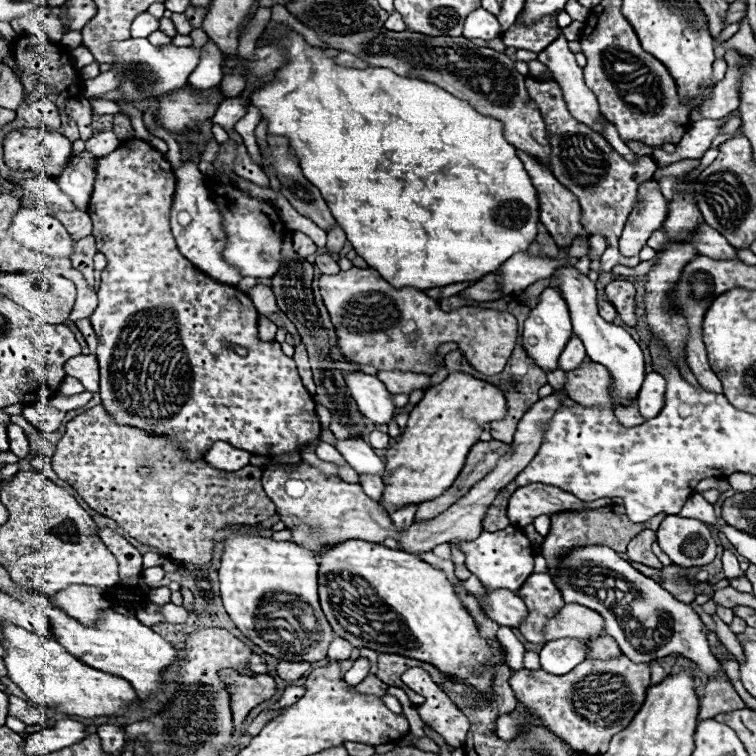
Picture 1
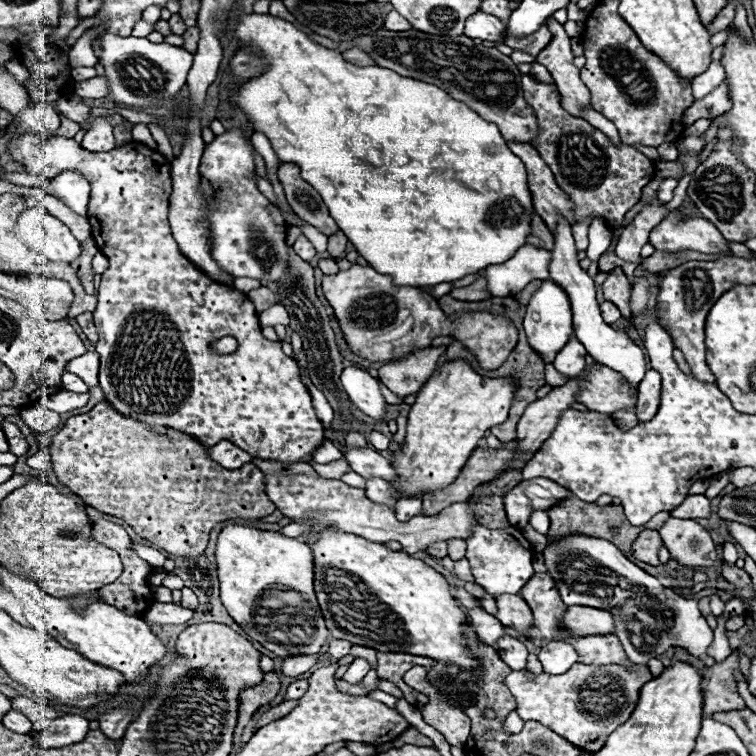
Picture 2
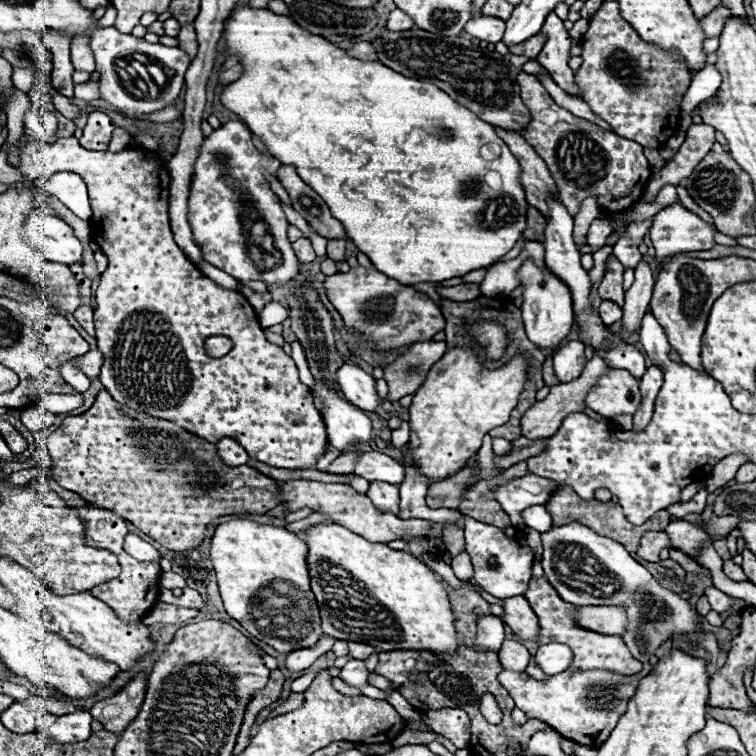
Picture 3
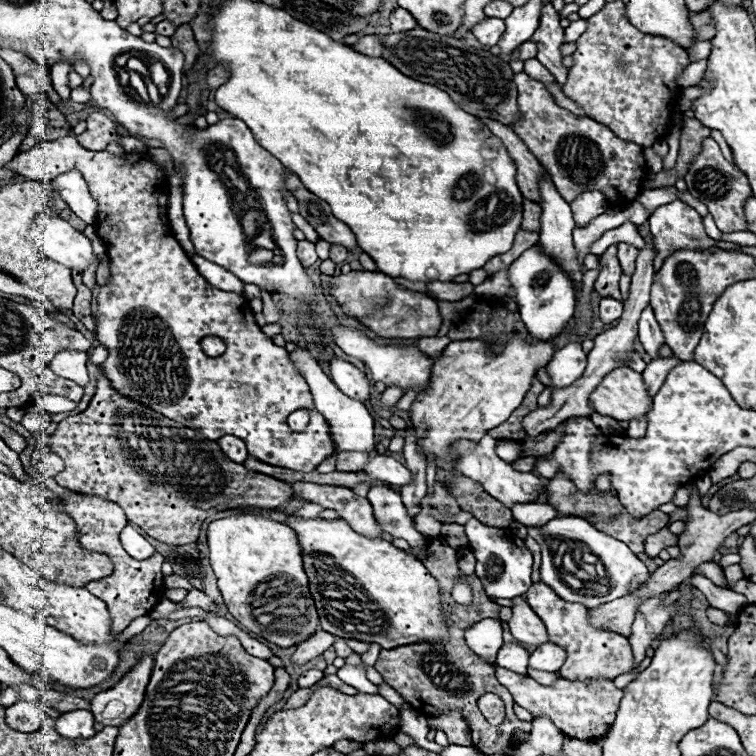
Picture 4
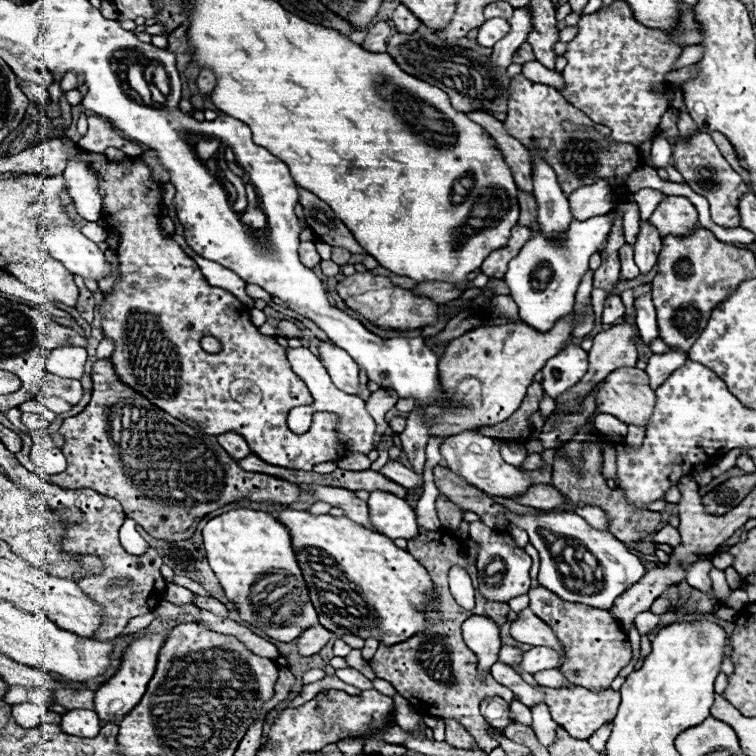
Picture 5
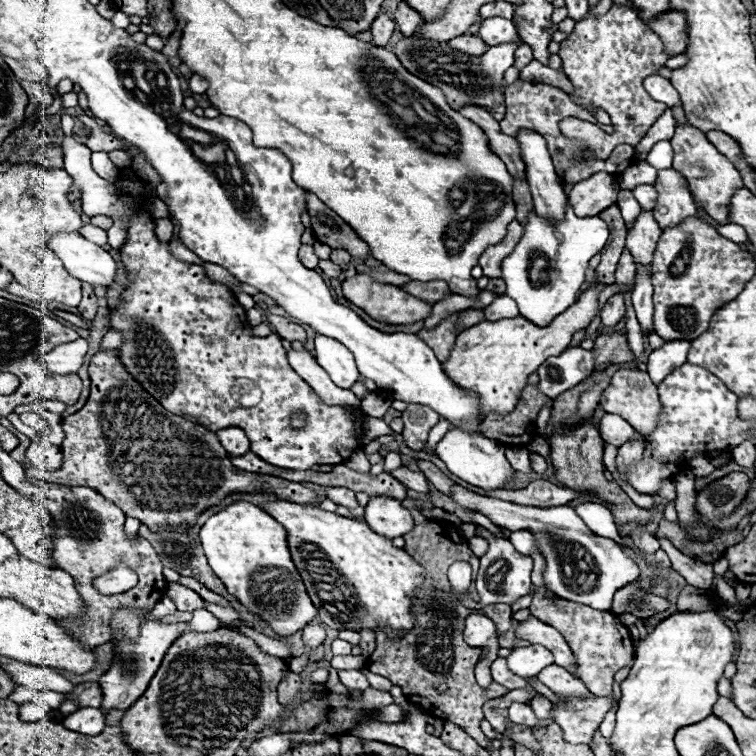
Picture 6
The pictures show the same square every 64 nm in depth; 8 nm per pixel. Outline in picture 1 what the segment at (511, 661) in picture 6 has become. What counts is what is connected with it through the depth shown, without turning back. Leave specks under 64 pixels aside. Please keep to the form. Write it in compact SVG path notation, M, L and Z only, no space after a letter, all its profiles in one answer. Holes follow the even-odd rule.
M600 634L586 638L560 638L546 642L540 650L540 664L548 674L568 674L576 664L586 660L588 642Z

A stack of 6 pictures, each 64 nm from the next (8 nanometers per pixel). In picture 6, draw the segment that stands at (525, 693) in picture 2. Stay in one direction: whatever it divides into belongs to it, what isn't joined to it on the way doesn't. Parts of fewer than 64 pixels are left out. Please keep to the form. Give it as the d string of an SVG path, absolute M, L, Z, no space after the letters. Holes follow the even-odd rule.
M504 658L494 660L494 664L492 664L492 678L494 678L494 682L506 686L508 690L518 690L518 688L526 688L528 686L528 682L524 678L516 676L514 672L508 670ZM554 694L560 704L552 706L554 722L566 732L570 744L588 744L594 730L614 706L614 696L562 696Z

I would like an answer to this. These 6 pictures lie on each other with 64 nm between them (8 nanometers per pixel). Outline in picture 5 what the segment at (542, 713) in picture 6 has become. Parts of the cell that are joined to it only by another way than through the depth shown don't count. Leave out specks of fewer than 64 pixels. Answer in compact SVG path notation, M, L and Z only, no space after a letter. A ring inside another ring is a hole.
M534 706L531 708L532 725L538 742L546 748L550 748L556 742L556 722L550 718L550 712L546 706Z

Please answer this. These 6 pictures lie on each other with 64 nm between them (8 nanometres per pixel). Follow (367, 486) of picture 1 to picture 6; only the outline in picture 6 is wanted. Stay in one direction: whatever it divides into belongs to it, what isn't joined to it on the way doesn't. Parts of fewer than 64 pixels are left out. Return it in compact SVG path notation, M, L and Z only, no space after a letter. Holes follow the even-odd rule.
M370 496L364 520L374 532L386 538L404 536L414 528L414 518L408 508L402 506L402 500L390 496Z

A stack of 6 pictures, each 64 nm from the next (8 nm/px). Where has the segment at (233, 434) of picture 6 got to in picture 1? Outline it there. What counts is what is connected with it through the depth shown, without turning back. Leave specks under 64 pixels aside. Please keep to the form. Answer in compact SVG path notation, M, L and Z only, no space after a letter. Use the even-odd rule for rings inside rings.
M216 442L212 444L212 448L206 452L204 460L208 464L212 464L212 468L216 470L224 470L224 472L236 472L240 468L244 468L250 462L250 452L232 448L226 442Z

